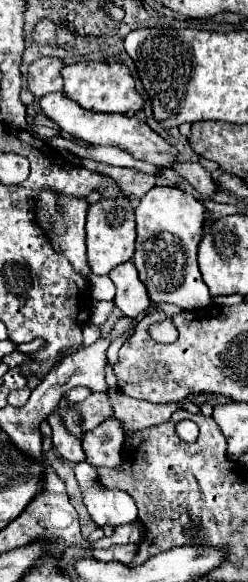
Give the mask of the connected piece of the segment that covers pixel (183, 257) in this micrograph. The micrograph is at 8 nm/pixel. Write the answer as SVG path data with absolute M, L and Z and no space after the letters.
M153 187L135 207L137 245L133 263L153 303L173 303L187 311L211 303L211 293L197 267L197 247L203 237L207 209L191 193L177 187Z

